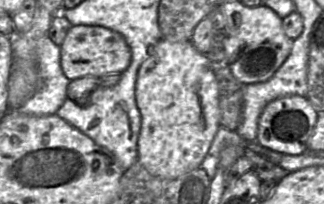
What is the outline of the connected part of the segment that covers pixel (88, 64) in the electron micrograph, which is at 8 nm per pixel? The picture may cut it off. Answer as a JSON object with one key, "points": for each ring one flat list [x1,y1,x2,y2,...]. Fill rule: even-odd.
{"points":[[72,25,60,46,60,66,70,81,82,77,100,78,107,74,122,73,131,63,131,50,124,37,105,27]]}

